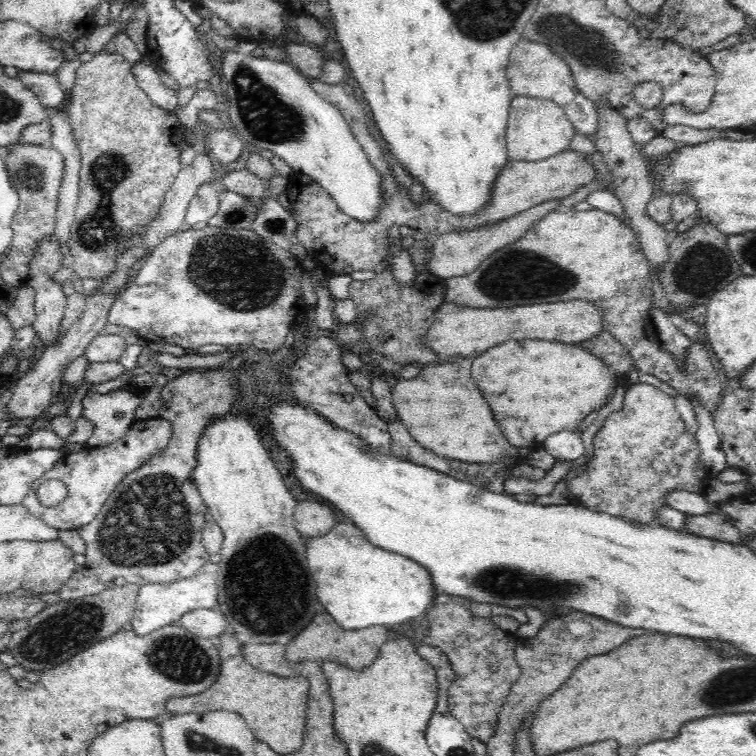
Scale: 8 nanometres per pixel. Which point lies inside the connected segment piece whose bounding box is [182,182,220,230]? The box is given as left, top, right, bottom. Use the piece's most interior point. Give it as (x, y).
(205, 205)

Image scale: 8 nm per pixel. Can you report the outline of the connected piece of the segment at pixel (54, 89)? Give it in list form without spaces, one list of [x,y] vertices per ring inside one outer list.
[[[19,70],[15,77],[23,82],[47,108],[58,106],[66,98],[64,88],[55,73]]]

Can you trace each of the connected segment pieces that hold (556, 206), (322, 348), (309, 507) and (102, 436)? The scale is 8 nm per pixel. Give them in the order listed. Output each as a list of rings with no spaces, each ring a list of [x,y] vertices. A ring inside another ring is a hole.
[[[550,199],[534,206],[532,210],[524,210],[518,216],[510,216],[504,218],[489,226],[481,226],[472,230],[443,232],[440,236],[433,239],[432,256],[430,262],[425,268],[430,274],[434,274],[437,278],[444,280],[453,277],[465,276],[474,272],[483,260],[486,260],[490,254],[494,254],[496,250],[508,246],[509,243],[520,240],[520,236],[524,236],[524,232],[530,228],[530,224],[536,224],[538,220],[542,220],[548,212],[561,209],[560,199]]]
[[[335,337],[318,338],[307,346],[305,354],[289,370],[294,400],[304,407],[318,411],[337,428],[348,429],[348,431],[356,433],[372,449],[392,455],[391,434],[387,422],[378,417],[374,407],[366,402],[360,391],[351,383],[348,369],[342,361],[343,351],[344,349],[336,343]]]
[[[318,501],[300,502],[295,506],[294,526],[305,540],[324,536],[336,526],[336,514]]]
[[[131,385],[112,390],[106,394],[86,393],[82,399],[82,415],[92,421],[95,425],[93,436],[85,444],[90,447],[103,447],[119,438],[122,438],[134,424],[136,408],[142,404],[146,396],[143,390],[133,388]],[[118,412],[123,413],[123,417],[117,417]]]

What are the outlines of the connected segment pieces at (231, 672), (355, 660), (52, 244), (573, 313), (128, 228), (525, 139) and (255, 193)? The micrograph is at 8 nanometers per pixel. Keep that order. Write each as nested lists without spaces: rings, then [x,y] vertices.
[[[227,629],[222,637],[216,639],[222,660],[222,672],[218,674],[213,686],[196,696],[175,697],[168,700],[167,712],[173,715],[190,712],[204,714],[216,710],[237,712],[246,720],[256,738],[263,740],[274,752],[284,755],[300,750],[304,742],[307,721],[309,680],[303,676],[282,677],[274,673],[268,674],[252,667],[242,653],[244,643],[238,642],[233,634],[234,632]]]
[[[316,614],[312,624],[308,624],[298,636],[286,646],[285,658],[292,663],[304,663],[305,661],[316,661],[324,663],[329,661],[352,670],[364,670],[375,662],[380,650],[388,643],[386,627],[371,627],[360,630],[346,630],[332,620],[333,616]]]
[[[55,236],[42,239],[38,246],[35,248],[35,257],[29,262],[28,282],[27,285],[32,287],[36,291],[35,298],[35,321],[33,327],[39,334],[39,338],[43,344],[51,345],[55,343],[64,334],[64,329],[61,326],[61,320],[65,313],[65,306],[67,304],[67,297],[64,293],[63,286],[56,283],[54,280],[54,274],[60,270],[60,268],[66,265],[64,255],[60,251],[60,241]]]
[[[584,300],[493,309],[443,302],[436,310],[434,324],[423,336],[423,340],[440,356],[440,359],[454,354],[459,354],[461,357],[476,357],[506,340],[534,338],[578,344],[604,331],[601,326],[602,319],[601,308],[593,302],[584,302]]]
[[[104,50],[93,55],[92,60],[82,63],[76,71],[75,83],[71,90],[72,97],[69,108],[70,125],[76,139],[80,154],[82,154],[82,167],[80,167],[80,193],[77,200],[74,222],[70,226],[68,239],[71,268],[78,274],[80,279],[107,279],[116,267],[116,248],[124,236],[132,236],[136,229],[150,225],[159,214],[163,206],[163,200],[167,191],[176,181],[176,176],[181,172],[181,136],[183,135],[183,123],[177,112],[172,112],[159,107],[152,102],[152,99],[138,86],[135,76],[132,74],[133,63],[126,60],[117,52],[108,53]]]
[[[515,95],[512,99],[507,124],[508,157],[514,161],[535,162],[569,150],[577,132],[564,109],[553,100]]]
[[[245,167],[244,170],[236,170],[236,172],[222,175],[222,177],[226,190],[250,197],[257,206],[263,204],[262,200],[268,195],[266,182],[253,174],[248,167]]]

